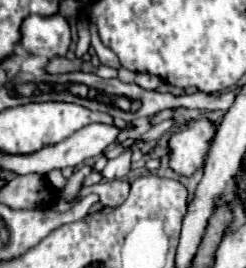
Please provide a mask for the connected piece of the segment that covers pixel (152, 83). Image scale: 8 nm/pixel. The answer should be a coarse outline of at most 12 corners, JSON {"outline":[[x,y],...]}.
{"outline":[[137,74],[135,84],[157,90],[163,82],[151,74]]}

